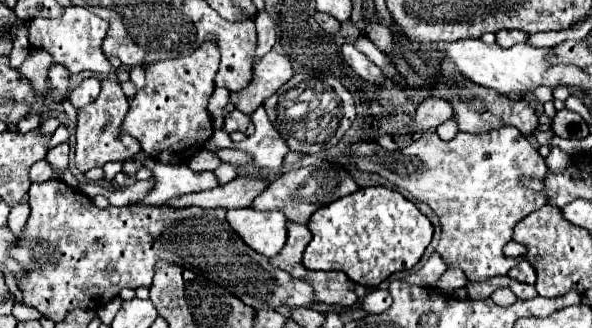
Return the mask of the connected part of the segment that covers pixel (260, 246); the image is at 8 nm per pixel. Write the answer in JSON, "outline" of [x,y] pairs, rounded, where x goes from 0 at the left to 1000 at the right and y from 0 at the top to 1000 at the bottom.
{"outline":[[[400,634],[383,646],[383,677],[421,756],[451,787],[461,787],[481,750],[485,665],[475,646]]]}

